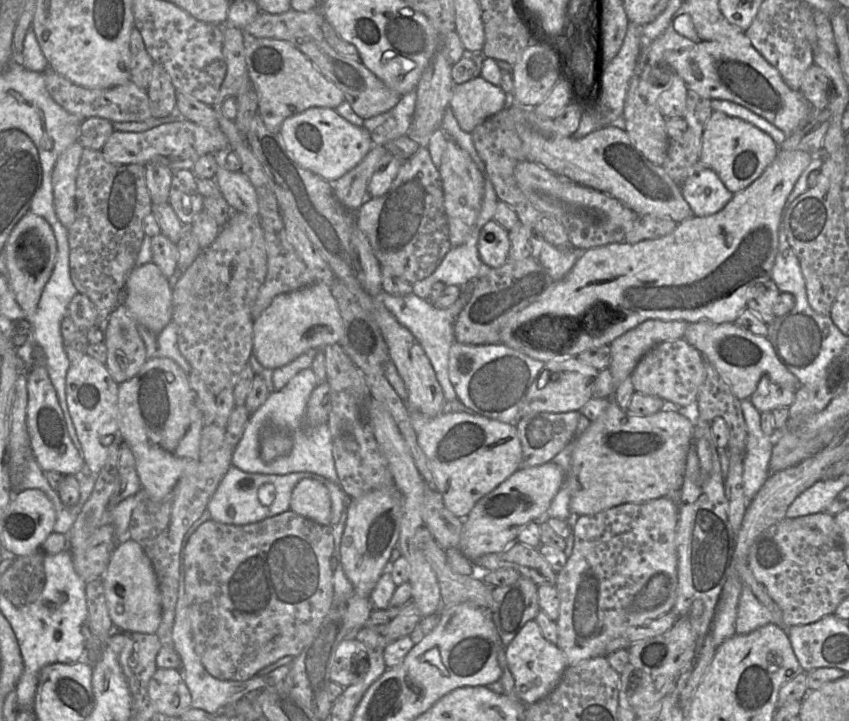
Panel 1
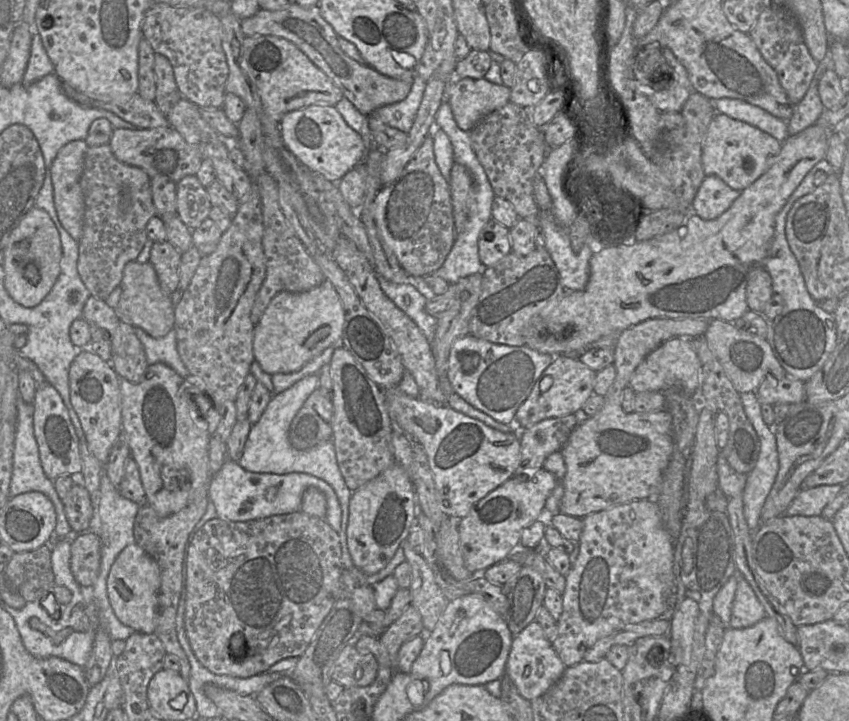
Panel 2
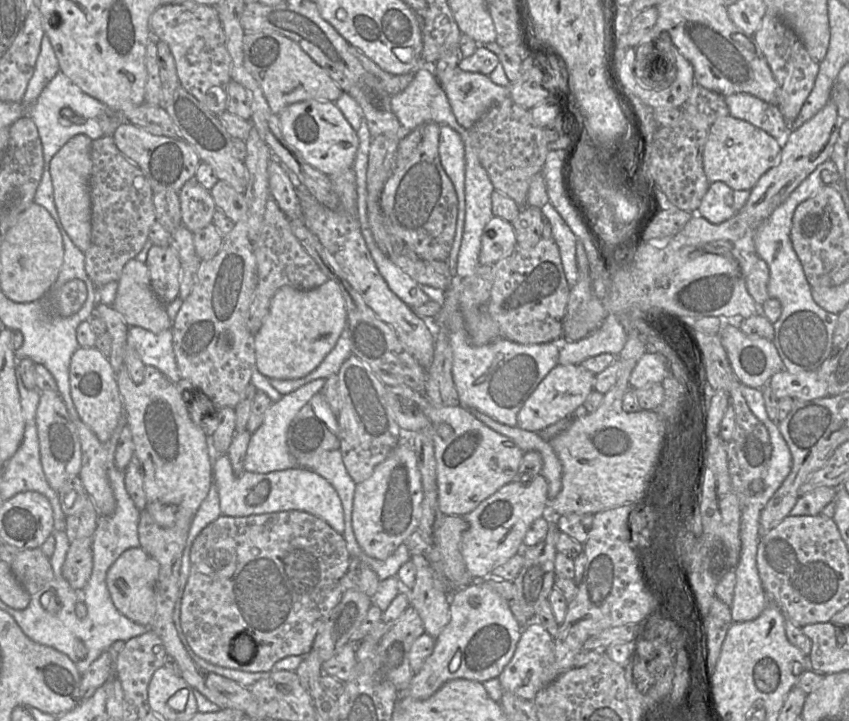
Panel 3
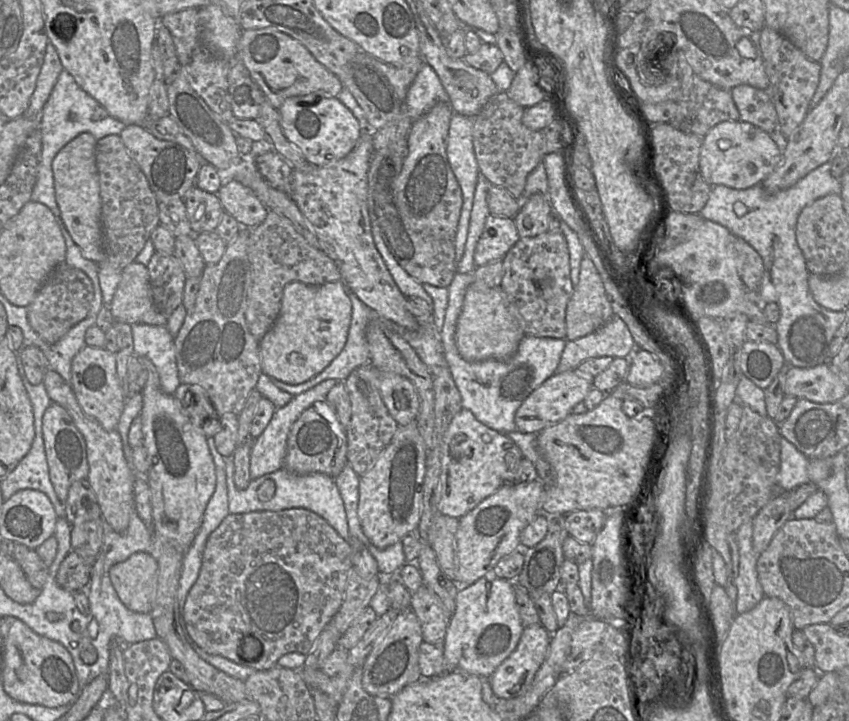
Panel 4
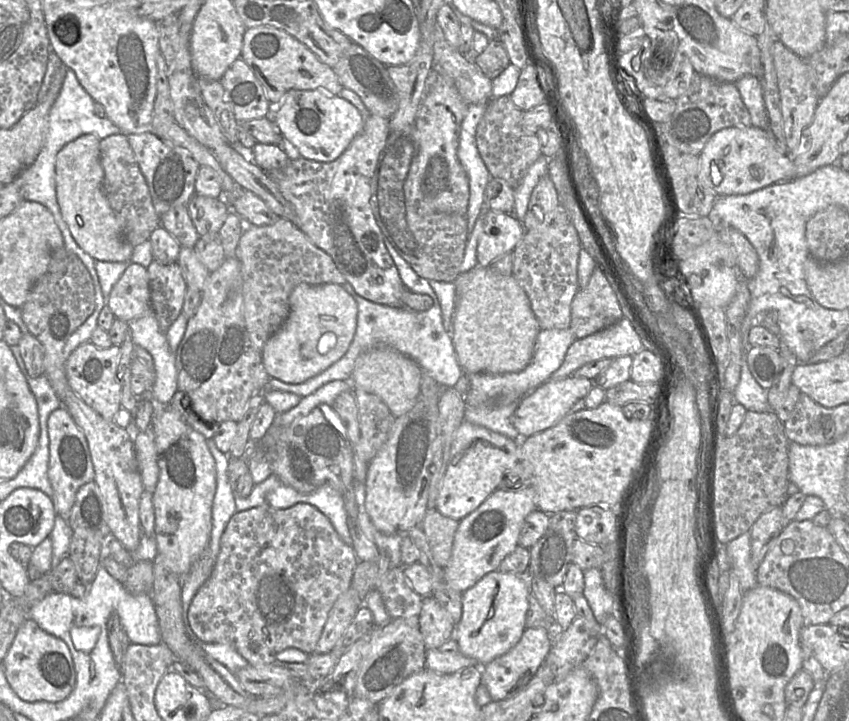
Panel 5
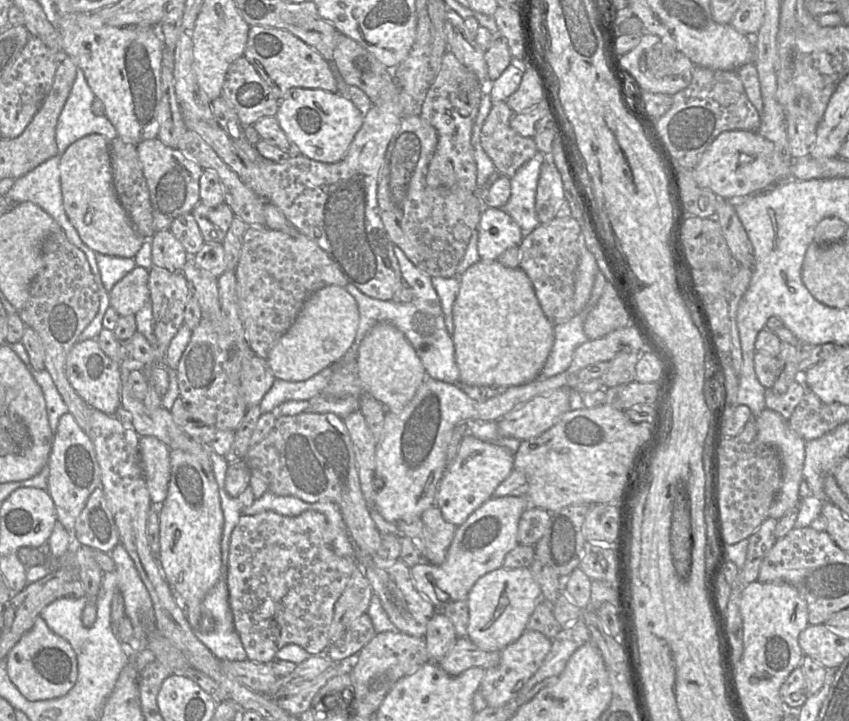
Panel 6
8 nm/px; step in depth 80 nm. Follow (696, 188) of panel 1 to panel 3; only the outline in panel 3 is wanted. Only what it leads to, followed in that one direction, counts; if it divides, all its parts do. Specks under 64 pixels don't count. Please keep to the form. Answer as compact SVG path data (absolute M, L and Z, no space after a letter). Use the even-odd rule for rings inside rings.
M715 181L709 184L697 210L688 212L698 213L710 223L719 224L734 216L749 195L750 190L734 190L724 182Z

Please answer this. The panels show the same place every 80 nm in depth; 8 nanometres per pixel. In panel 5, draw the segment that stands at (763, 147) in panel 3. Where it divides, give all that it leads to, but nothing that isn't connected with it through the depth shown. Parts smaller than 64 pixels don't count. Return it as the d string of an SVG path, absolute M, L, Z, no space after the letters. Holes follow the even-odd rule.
M732 126L716 131L698 155L698 180L716 195L743 195L795 178L792 155L777 150L767 130Z

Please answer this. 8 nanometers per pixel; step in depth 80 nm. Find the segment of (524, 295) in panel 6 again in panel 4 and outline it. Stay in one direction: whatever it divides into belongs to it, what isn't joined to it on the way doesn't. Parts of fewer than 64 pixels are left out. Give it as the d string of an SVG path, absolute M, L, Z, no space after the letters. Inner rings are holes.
M472 283L467 288L455 332L456 346L464 360L507 360L516 353L524 337L524 321L500 287L488 288L483 283Z

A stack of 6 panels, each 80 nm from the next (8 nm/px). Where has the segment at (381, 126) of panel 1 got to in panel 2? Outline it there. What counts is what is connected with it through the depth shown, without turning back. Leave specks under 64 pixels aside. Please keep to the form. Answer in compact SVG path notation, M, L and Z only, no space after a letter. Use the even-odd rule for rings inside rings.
M416 70L416 76L414 77L413 84L407 97L400 102L386 105L384 107L375 110L370 116L368 116L369 117L368 121L370 122L371 120L377 120L382 122L383 124L397 128L402 132L408 133L413 127L415 118L417 116L419 107L423 99L426 85L427 81L424 80L422 77L417 76Z

